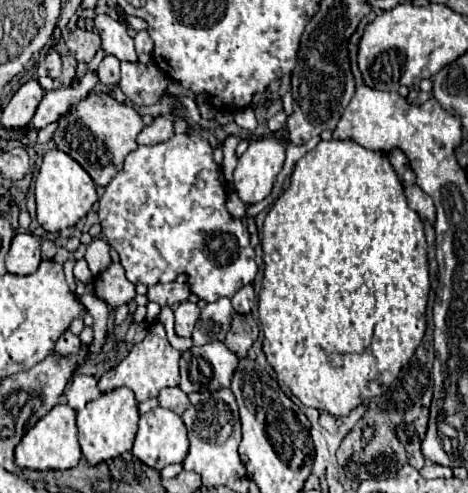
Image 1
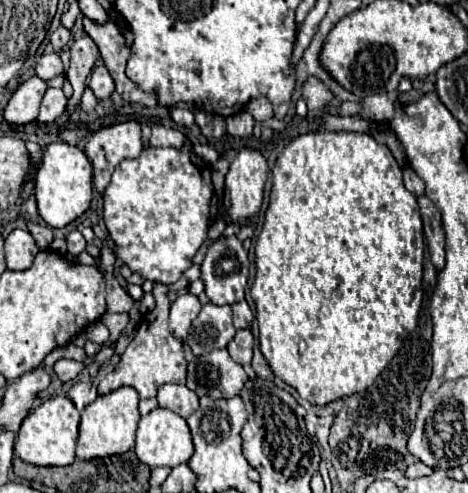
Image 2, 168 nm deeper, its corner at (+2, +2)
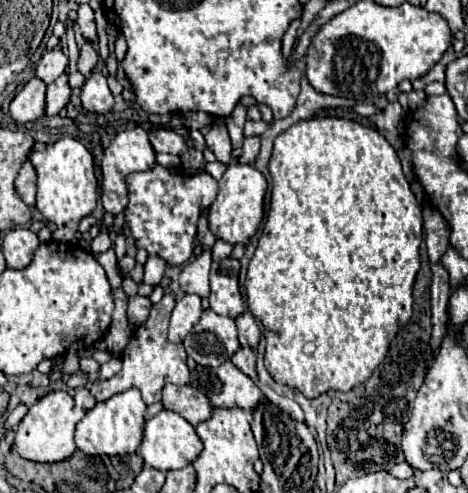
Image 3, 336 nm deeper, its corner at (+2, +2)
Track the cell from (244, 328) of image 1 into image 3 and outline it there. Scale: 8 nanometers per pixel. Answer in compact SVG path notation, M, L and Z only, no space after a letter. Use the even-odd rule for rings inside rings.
M239 348L237 354L231 358L231 362L241 370L245 372L251 380L257 380L257 370L255 370L255 352L253 348Z

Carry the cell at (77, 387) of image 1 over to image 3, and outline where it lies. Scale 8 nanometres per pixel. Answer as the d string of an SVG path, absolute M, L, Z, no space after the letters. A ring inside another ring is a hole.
M84 387L76 390L74 402L85 411L92 409L96 404L95 398L91 395L89 390Z

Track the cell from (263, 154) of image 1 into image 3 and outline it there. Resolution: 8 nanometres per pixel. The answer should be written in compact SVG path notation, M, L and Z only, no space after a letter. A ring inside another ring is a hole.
M231 162L219 180L219 192L217 192L215 202L211 204L211 208L207 208L207 224L213 236L233 246L249 244L249 240L255 236L263 218L265 188L267 188L267 182L253 164Z

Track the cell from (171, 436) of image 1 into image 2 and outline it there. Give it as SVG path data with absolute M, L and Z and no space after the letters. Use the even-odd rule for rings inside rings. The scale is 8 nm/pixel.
M167 408L151 410L147 416L143 416L139 420L135 454L149 468L157 468L157 466L173 468L173 466L187 462L193 454L193 442L191 442L191 434L189 434L189 426L187 426L185 418L181 418L179 414L175 414Z

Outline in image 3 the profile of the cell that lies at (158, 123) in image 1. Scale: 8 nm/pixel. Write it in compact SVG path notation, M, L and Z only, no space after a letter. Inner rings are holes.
M151 130L149 140L155 148L155 152L167 152L167 154L183 154L187 150L187 144L183 136L175 134L173 130Z

